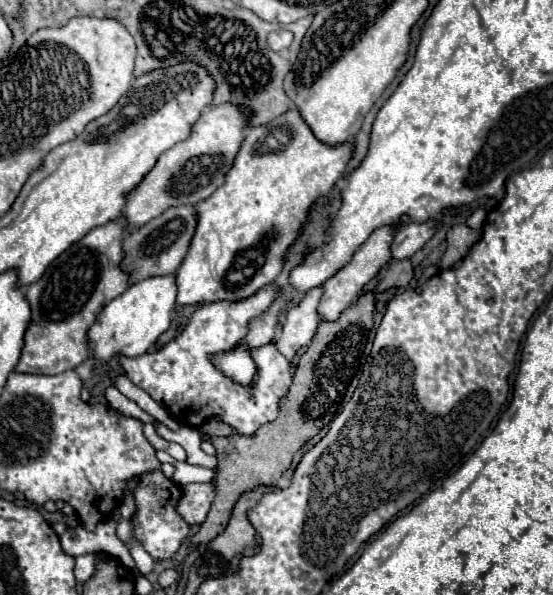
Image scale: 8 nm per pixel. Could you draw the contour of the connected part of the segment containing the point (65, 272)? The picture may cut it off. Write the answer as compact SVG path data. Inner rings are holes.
M121 218L87 232L77 244L61 254L61 260L49 264L45 274L27 288L31 304L31 324L25 332L25 346L17 372L27 374L61 374L77 368L89 356L89 328L107 302L123 294L129 286L129 274L121 270L123 252Z

